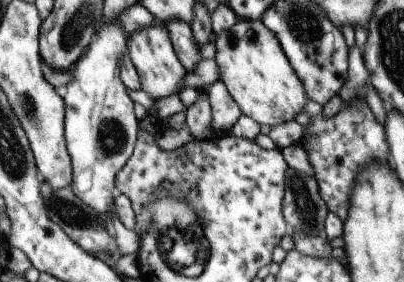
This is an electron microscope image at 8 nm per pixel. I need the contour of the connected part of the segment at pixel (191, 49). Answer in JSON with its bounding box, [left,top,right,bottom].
[165,20,202,71]

